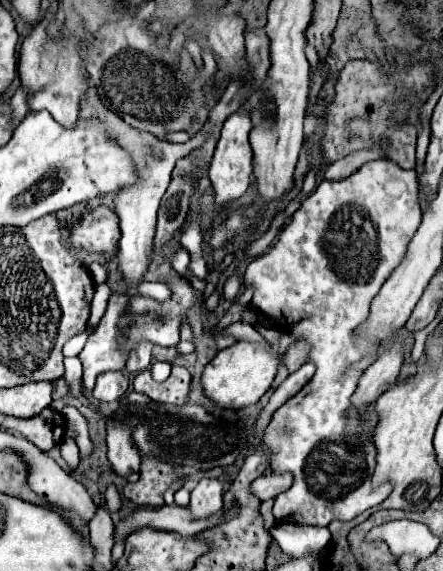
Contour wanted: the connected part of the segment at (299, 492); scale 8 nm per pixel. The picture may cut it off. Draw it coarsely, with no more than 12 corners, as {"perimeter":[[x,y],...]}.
{"perimeter":[[417,171],[321,181],[243,275],[311,345],[273,413],[279,523],[351,521],[375,489],[357,335],[421,223]]}

